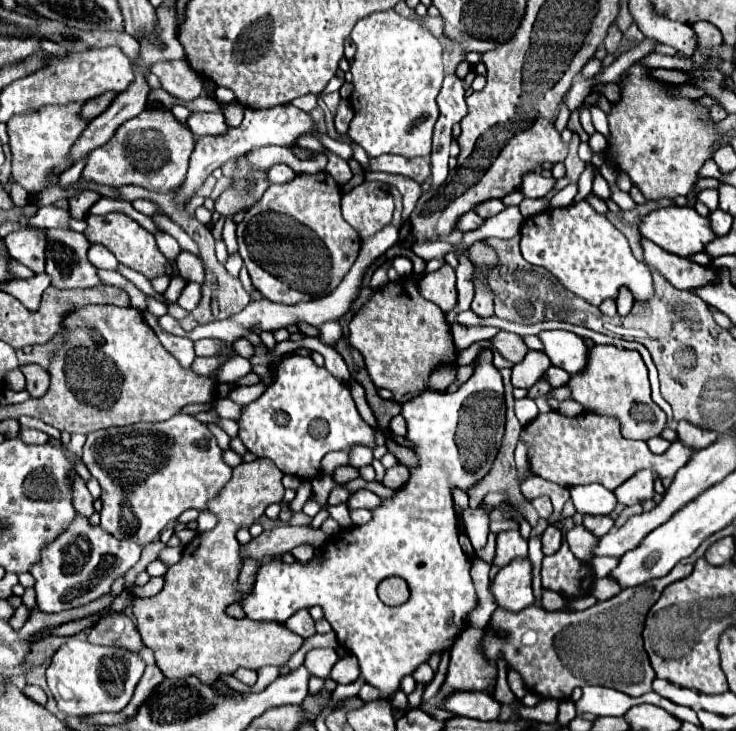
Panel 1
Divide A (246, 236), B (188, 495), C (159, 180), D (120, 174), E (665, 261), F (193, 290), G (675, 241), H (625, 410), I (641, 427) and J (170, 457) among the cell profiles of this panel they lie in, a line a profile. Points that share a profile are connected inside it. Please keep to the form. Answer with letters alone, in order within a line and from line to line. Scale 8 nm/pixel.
A
B J
C D
E
F
G
H I

